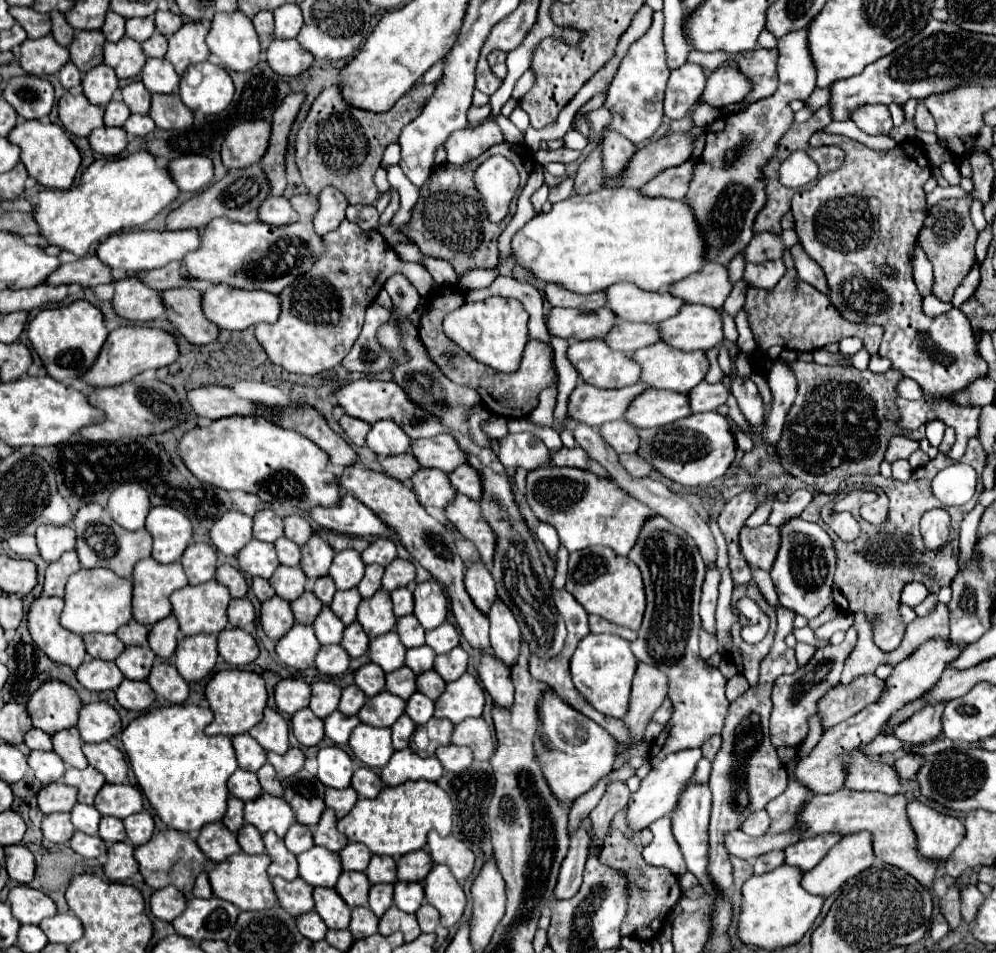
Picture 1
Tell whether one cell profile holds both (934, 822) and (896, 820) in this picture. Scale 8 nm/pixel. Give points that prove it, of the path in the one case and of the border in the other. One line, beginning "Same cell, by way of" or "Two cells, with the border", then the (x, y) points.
Two cells, with the border (909, 799), (907, 802), (907, 816), (910, 820), (911, 828), (914, 830), (916, 836), (918, 855), (923, 860), (935, 861), (937, 864), (939, 864)

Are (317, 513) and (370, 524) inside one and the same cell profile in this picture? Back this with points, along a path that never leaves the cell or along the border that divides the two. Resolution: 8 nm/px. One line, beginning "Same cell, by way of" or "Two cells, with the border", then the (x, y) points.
Same cell, by way of (343, 528)

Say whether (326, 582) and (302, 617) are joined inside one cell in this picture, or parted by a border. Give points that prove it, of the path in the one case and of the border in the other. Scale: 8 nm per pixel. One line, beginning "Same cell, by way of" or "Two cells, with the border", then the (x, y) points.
Two cells, with the border (309, 588), (311, 592), (314, 593), (314, 595), (316, 595), (316, 597), (318, 597), (318, 599), (322, 601), (322, 603), (324, 603), (325, 606)

